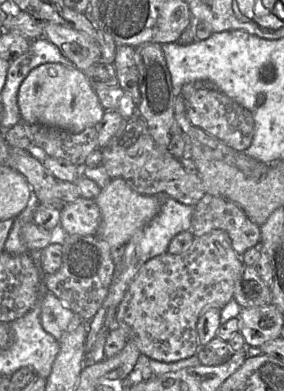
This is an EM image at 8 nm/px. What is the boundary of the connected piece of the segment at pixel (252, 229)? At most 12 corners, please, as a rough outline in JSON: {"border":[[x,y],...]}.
{"border":[[205,193],[191,231],[228,233],[239,256],[260,245],[260,226],[237,203]]}

